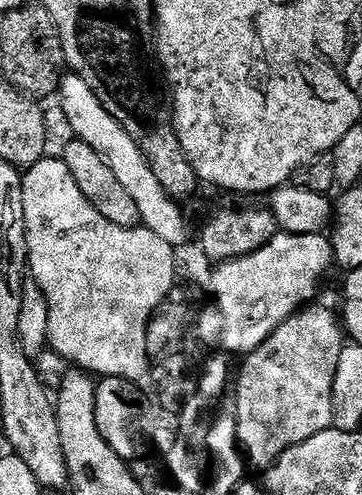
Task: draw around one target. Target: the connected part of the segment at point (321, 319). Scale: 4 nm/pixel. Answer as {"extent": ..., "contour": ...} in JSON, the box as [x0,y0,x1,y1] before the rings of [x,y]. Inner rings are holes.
{"extent":[234,304,346,472],"contour":[[[309,304],[303,307],[297,314],[285,320],[285,322],[275,330],[274,333],[262,343],[258,348],[251,350],[243,359],[244,362],[240,366],[240,375],[235,375],[234,390],[236,386],[236,403],[234,409],[236,411],[236,440],[240,443],[240,449],[246,459],[247,465],[252,466],[257,472],[263,472],[270,469],[277,458],[281,458],[290,448],[294,448],[298,444],[302,444],[306,440],[310,440],[310,436],[318,436],[318,432],[326,432],[333,429],[334,423],[332,417],[334,416],[334,376],[338,372],[338,356],[342,356],[346,345],[346,334],[342,329],[341,319],[328,306],[316,306],[317,304]]]}

